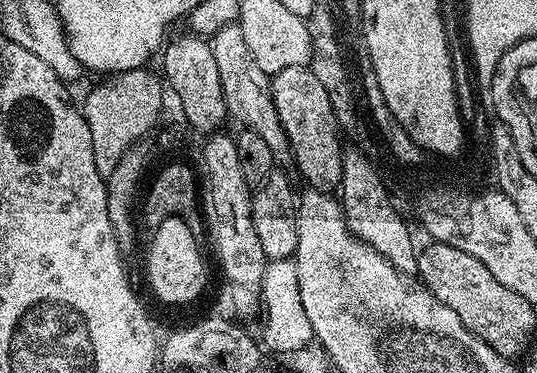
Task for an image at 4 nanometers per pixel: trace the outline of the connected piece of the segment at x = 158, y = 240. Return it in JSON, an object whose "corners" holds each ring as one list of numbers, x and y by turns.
{"corners":[[178,216,160,222,153,232,146,252,146,276,151,290,166,304,192,303,206,288,206,260,198,245,199,237]]}

